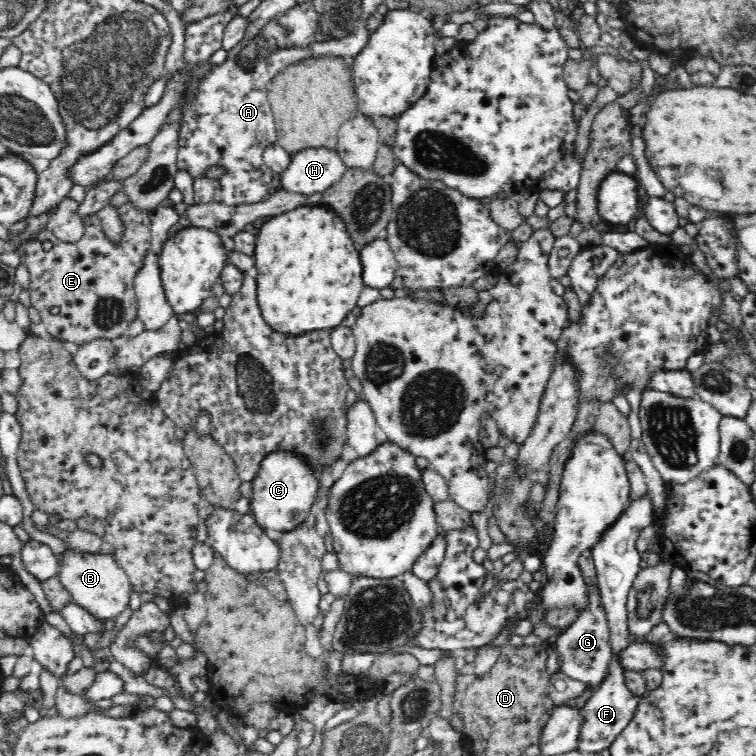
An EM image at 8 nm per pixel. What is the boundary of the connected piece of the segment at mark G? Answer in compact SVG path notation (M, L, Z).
M597 581L586 584L585 598L587 599L585 605L579 611L579 617L568 628L564 629L554 646L557 648L559 671L572 679L584 682L586 686L589 686L588 689L592 690L590 686L599 686L600 682L603 681L610 662L611 648L607 614L604 610L604 601L601 599L601 586Z

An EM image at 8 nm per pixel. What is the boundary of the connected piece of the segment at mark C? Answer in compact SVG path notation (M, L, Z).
M273 453L269 455L261 467L261 472L253 481L253 494L250 500L250 511L254 514L256 525L261 529L290 532L305 524L316 502L316 492L320 482L314 471L310 471L304 460L292 453Z

